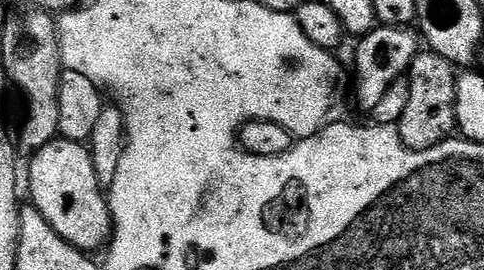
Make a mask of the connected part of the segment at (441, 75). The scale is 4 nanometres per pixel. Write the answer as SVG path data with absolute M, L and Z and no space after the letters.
M428 49L422 50L409 66L407 78L411 98L407 101L407 109L403 109L403 117L395 126L401 140L413 151L431 149L454 134L457 125L457 76L453 64Z

